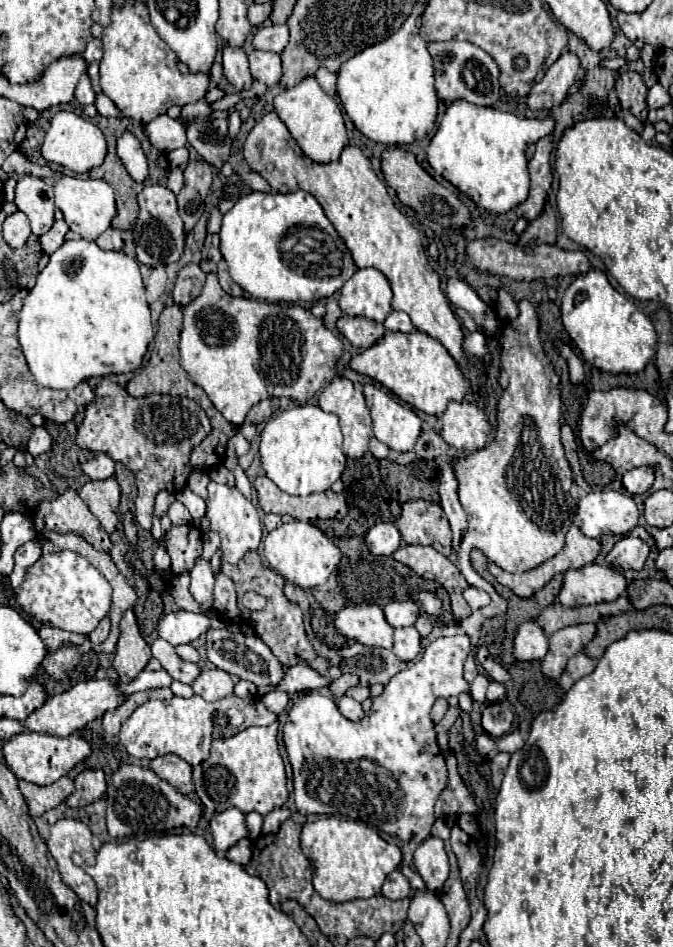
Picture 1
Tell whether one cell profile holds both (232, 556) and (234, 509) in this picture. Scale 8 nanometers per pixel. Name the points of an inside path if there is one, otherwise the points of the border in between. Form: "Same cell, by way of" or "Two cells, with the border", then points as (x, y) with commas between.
Same cell, by way of (244, 542)

